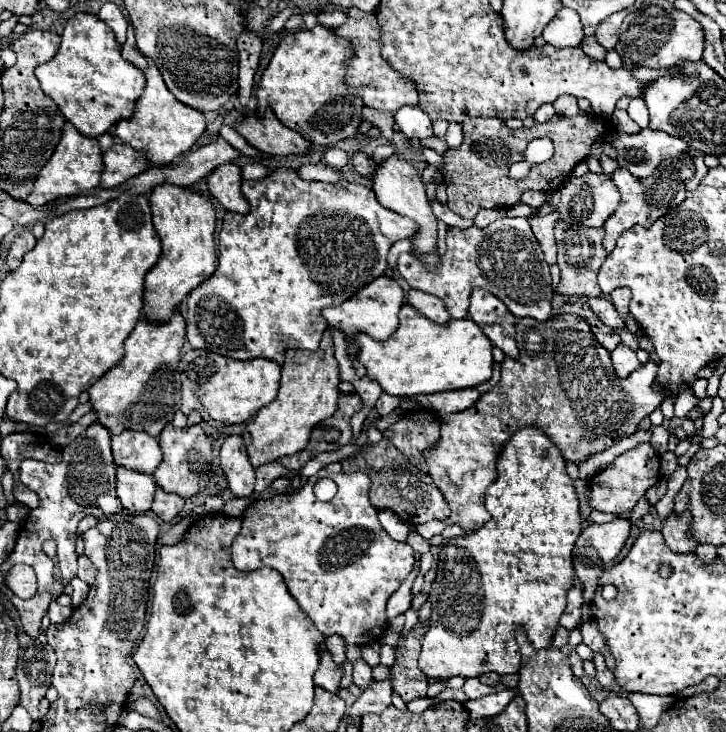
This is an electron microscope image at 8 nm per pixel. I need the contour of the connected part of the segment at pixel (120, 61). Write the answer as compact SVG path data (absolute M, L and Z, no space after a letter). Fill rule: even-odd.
M77 13L67 21L59 53L49 63L39 65L35 75L65 119L91 139L107 133L121 119L131 119L137 97L145 89L145 73L121 57L121 45L117 45L109 27L97 15L89 13Z

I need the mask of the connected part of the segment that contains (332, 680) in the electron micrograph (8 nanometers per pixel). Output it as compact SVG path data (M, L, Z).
M319 649L319 669L315 671L315 685L329 693L337 693L341 677L343 677L343 667L335 665L325 649Z

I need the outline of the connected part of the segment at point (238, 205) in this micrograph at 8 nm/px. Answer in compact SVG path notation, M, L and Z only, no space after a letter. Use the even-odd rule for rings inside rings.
M221 165L207 177L207 189L211 197L215 197L225 211L245 215L249 211L247 199L241 195L241 169L237 165Z

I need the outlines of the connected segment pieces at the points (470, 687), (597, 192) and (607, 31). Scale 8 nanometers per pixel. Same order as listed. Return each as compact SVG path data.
M467 679L465 685L463 685L463 691L465 691L465 695L467 695L469 699L479 699L479 697L483 697L483 695L489 695L489 693L504 689L506 689L506 687L501 683L494 687L487 687L487 685L483 685L479 679Z
M587 173L579 179L569 177L561 185L561 203L557 213L561 221L577 223L583 227L601 227L619 205L617 189L607 175Z
M629 11L615 13L615 15L611 15L611 17L607 17L605 21L599 23L599 27L595 31L595 39L599 41L601 47L605 47L609 51L615 49L615 43L617 43L617 37L619 37L619 27L621 27L621 23L623 23L623 19L625 19L627 13Z

